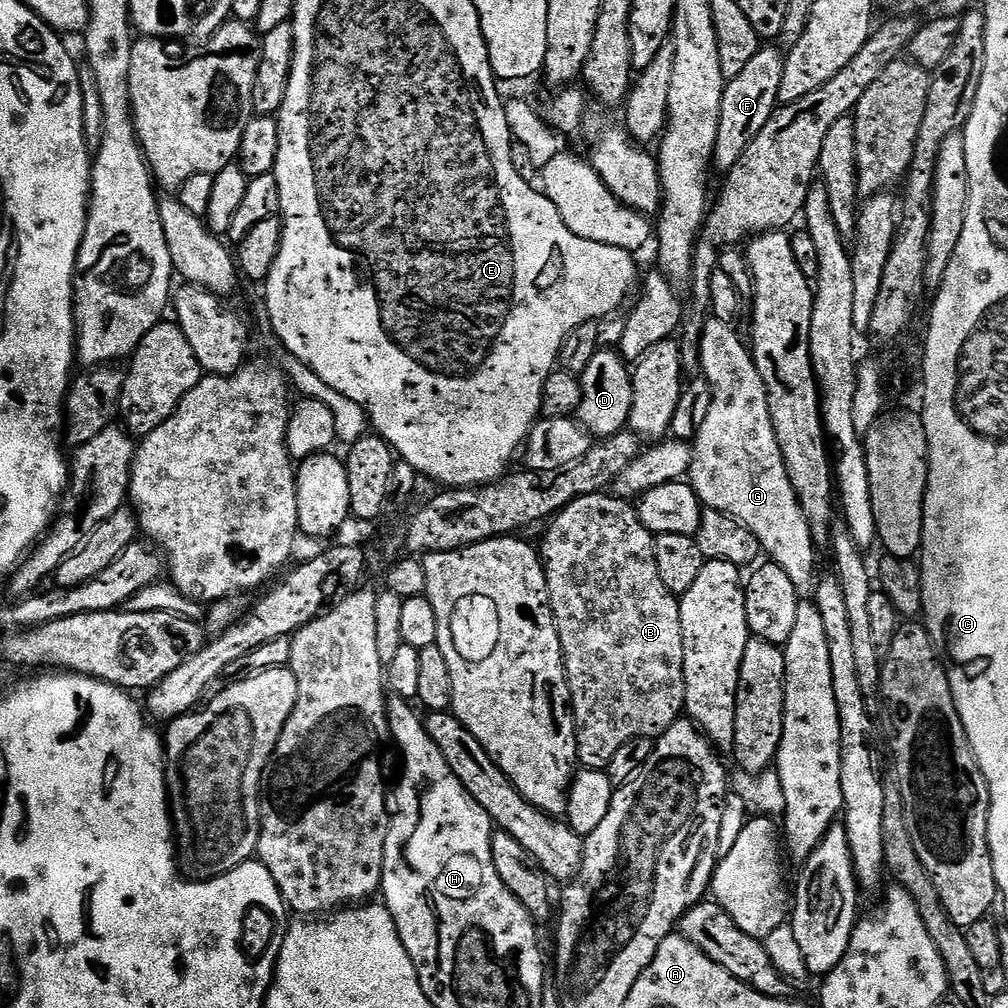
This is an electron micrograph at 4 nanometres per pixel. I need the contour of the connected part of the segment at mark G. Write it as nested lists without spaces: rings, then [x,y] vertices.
[[[708,318],[705,319],[704,330],[700,333],[699,371],[712,388],[712,401],[710,410],[706,413],[706,420],[702,422],[702,428],[698,430],[692,444],[692,465],[688,470],[687,479],[705,509],[724,512],[736,520],[741,520],[758,538],[767,559],[786,570],[797,592],[808,594],[813,591],[814,581],[818,576],[815,552],[817,549],[814,547],[812,531],[786,474],[782,450],[778,446],[778,438],[774,434],[770,418],[770,406],[762,374],[758,374],[758,366],[749,345],[740,341],[740,336],[734,329],[732,324]]]

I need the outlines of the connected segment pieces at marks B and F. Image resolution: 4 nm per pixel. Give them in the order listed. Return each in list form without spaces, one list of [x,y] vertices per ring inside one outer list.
[[[603,491],[590,493],[588,496],[577,496],[552,516],[548,525],[550,526],[544,536],[544,548],[542,547],[542,560],[548,579],[548,597],[552,603],[560,645],[564,651],[564,673],[568,675],[572,713],[576,715],[576,759],[585,769],[604,770],[607,769],[610,758],[614,758],[614,754],[618,754],[618,750],[622,750],[626,742],[639,736],[660,736],[674,721],[681,719],[686,698],[686,682],[680,601],[670,590],[666,590],[666,582],[662,582],[658,574],[658,562],[654,558],[654,533],[642,523],[639,511],[629,501],[605,494]]]
[[[772,46],[761,47],[760,52],[754,54],[754,58],[750,58],[750,63],[742,69],[742,74],[725,83],[714,153],[715,167],[727,170],[736,165],[742,158],[746,146],[754,142],[758,130],[762,130],[762,126],[770,122],[778,107],[778,90],[782,86],[784,62],[785,57],[781,53],[779,56]]]

